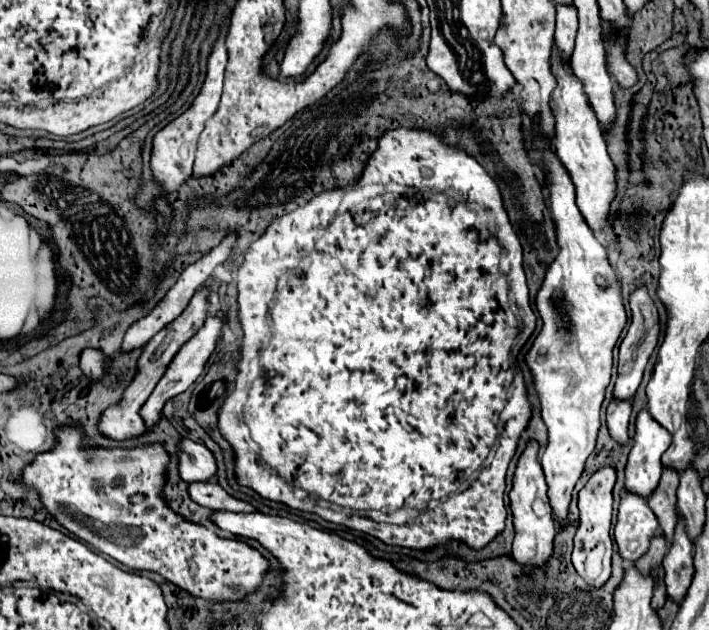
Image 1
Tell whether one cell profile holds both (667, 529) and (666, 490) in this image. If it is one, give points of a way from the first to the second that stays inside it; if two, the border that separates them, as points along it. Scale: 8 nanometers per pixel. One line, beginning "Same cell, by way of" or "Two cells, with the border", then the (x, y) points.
Same cell, by way of (670, 509)

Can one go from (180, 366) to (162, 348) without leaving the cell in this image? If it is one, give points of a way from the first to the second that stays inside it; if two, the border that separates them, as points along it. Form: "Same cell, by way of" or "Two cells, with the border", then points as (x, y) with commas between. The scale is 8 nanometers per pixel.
Two cells, with the border (151, 393), (153, 393), (157, 383), (165, 374), (173, 357), (176, 357), (177, 351), (180, 351), (181, 347), (199, 329)

